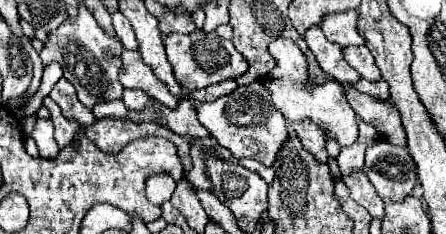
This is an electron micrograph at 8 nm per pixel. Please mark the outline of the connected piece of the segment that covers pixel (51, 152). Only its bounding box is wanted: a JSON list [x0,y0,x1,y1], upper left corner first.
[32,120,60,158]

